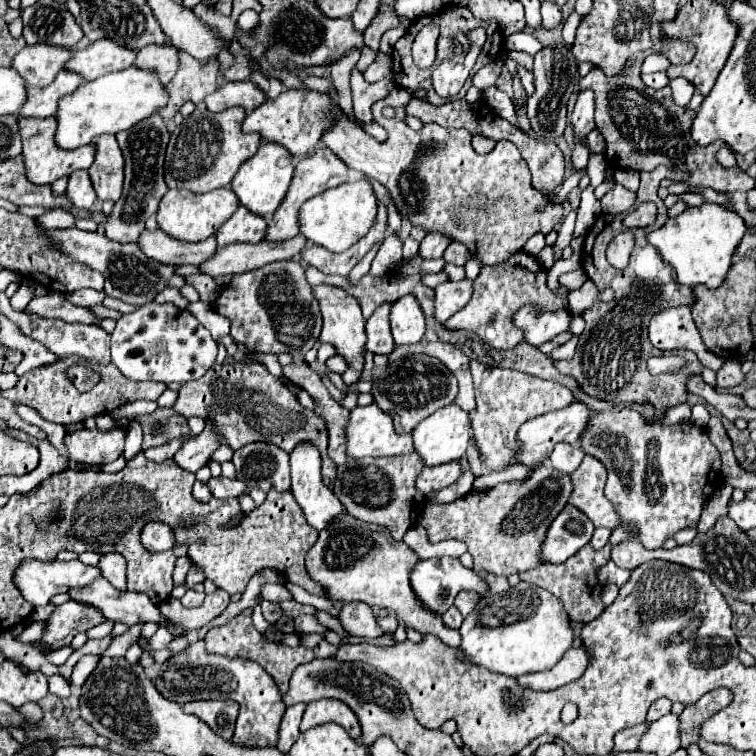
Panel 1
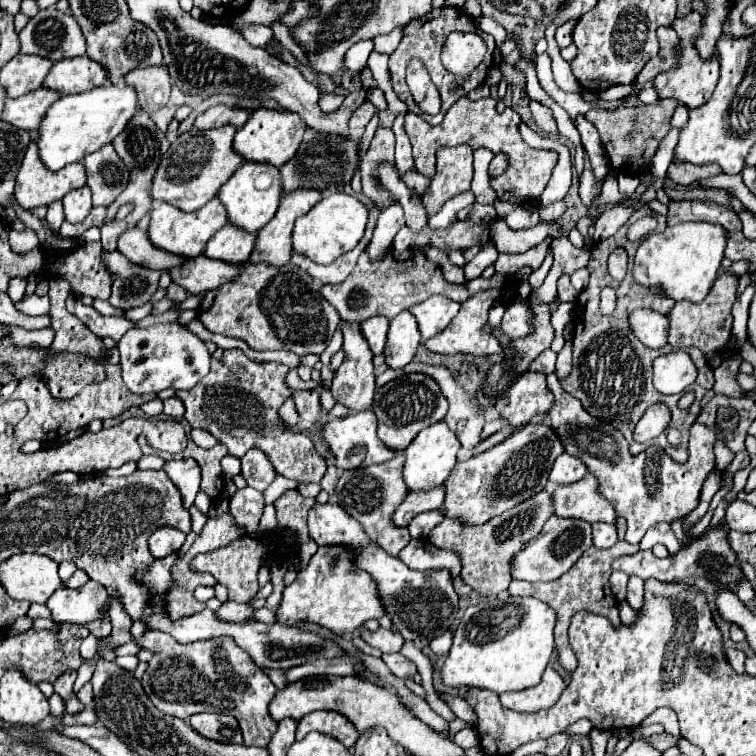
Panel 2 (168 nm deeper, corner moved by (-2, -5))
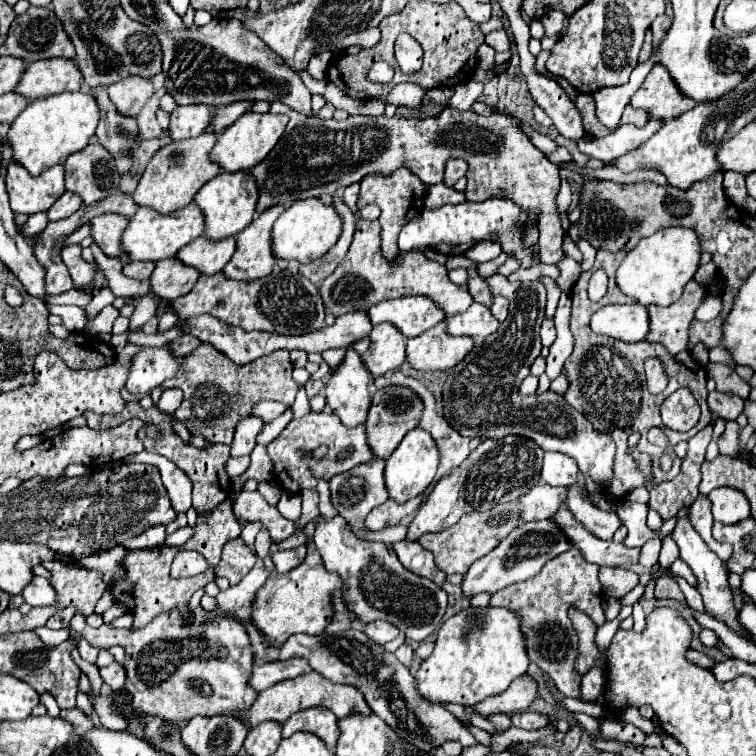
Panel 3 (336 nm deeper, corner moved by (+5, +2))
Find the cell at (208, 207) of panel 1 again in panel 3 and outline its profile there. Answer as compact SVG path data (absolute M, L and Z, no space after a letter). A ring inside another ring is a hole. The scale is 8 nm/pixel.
M195 203L169 215L159 215L149 207L141 207L129 219L127 229L123 231L121 247L127 253L129 261L161 261L161 259L175 257L183 245L191 243L201 233L203 233L203 213L199 211L199 207L195 207Z

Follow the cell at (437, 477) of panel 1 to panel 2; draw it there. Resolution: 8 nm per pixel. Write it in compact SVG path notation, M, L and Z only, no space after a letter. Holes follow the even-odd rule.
M436 486L434 490L420 490L420 492L410 492L406 496L406 500L398 506L396 514L394 514L394 524L396 526L408 526L408 522L420 514L420 512L428 512L434 508L442 506L442 498L446 496L444 486Z

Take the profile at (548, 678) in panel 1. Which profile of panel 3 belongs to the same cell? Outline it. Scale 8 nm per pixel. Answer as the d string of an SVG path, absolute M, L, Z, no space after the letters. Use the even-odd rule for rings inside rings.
M523 675L523 677L515 679L511 683L511 687L507 687L507 691L503 691L501 695L487 697L485 701L477 703L473 707L473 711L485 719L491 715L497 715L497 713L511 715L521 709L527 709L535 699L535 691L537 691L535 681L531 681L527 675Z

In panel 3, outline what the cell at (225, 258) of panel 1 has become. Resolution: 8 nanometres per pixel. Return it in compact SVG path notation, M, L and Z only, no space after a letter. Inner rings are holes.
M165 259L157 263L149 281L151 281L151 289L161 299L173 301L181 295L187 295L197 279L199 279L199 271L195 271L193 267L187 267L177 259Z

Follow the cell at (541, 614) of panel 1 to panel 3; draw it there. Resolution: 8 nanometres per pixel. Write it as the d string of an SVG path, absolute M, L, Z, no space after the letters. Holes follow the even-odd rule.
M469 607L441 625L435 649L417 669L415 683L419 695L429 703L459 703L463 707L473 707L491 695L503 693L513 679L527 671L527 667L529 657L519 617L499 607Z

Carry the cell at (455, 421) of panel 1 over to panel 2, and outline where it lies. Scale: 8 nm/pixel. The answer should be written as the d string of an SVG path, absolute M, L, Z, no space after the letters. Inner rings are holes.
M436 422L434 426L428 426L414 438L414 442L404 450L406 464L404 464L404 482L410 490L430 490L434 486L440 486L446 482L450 472L456 466L456 454L460 450L458 436L446 426L446 422Z

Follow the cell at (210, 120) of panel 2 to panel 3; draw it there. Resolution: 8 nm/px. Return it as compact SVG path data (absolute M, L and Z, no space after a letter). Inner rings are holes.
M189 105L189 107L177 107L171 111L171 123L169 123L169 137L173 141L189 139L195 135L201 135L209 127L211 119L211 107L207 105Z

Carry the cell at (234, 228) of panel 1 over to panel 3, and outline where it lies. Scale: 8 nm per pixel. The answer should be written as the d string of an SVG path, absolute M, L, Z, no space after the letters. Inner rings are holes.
M197 237L189 245L185 245L175 259L179 259L187 267L195 267L201 275L219 273L235 253L235 237L221 239L217 243L207 241L205 237Z

